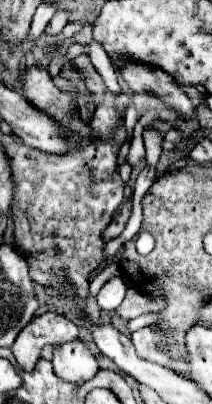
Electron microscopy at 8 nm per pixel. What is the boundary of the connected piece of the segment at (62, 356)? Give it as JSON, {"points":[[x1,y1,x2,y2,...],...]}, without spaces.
{"points":[[81,340,55,346,51,362,55,366,55,374,71,384,83,384,91,380,99,370,95,356]]}

